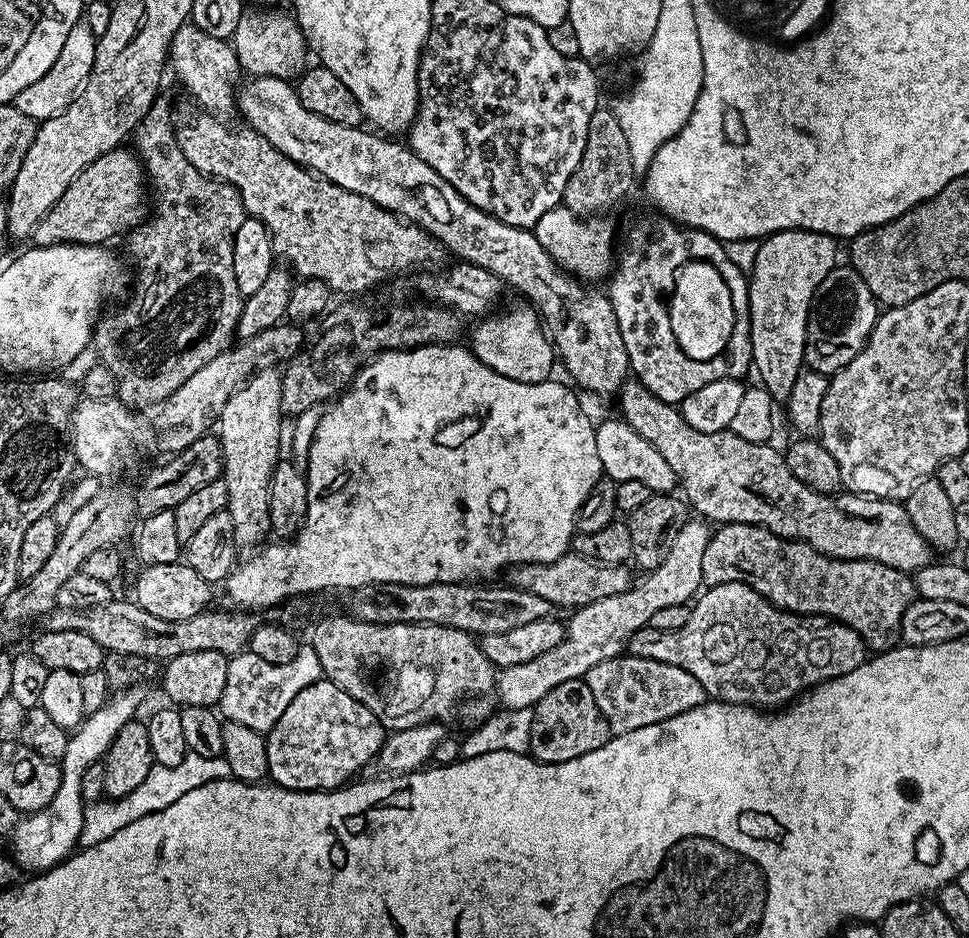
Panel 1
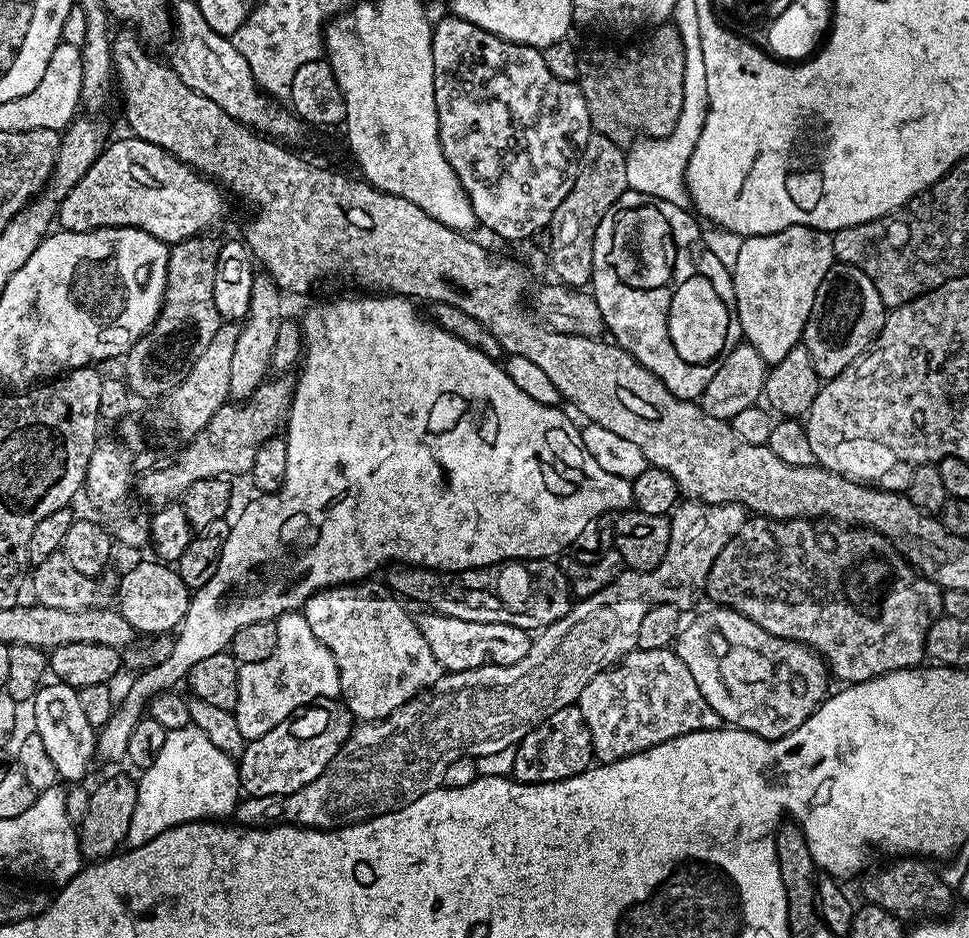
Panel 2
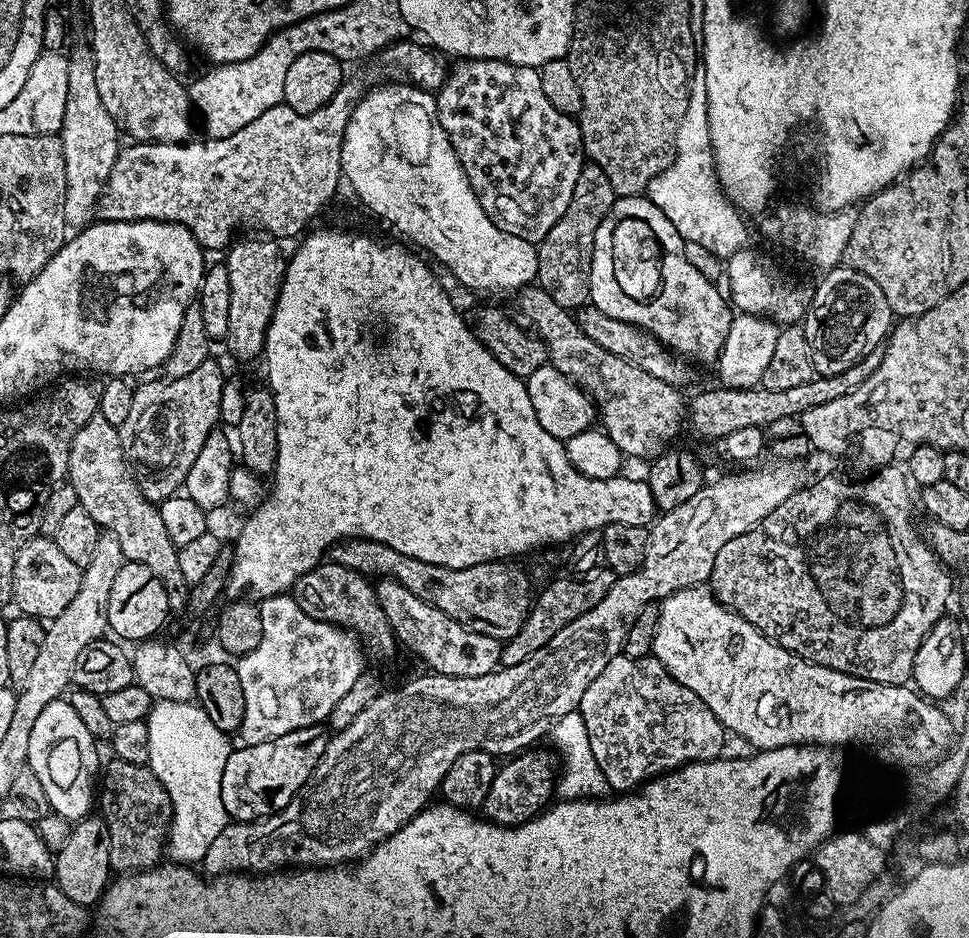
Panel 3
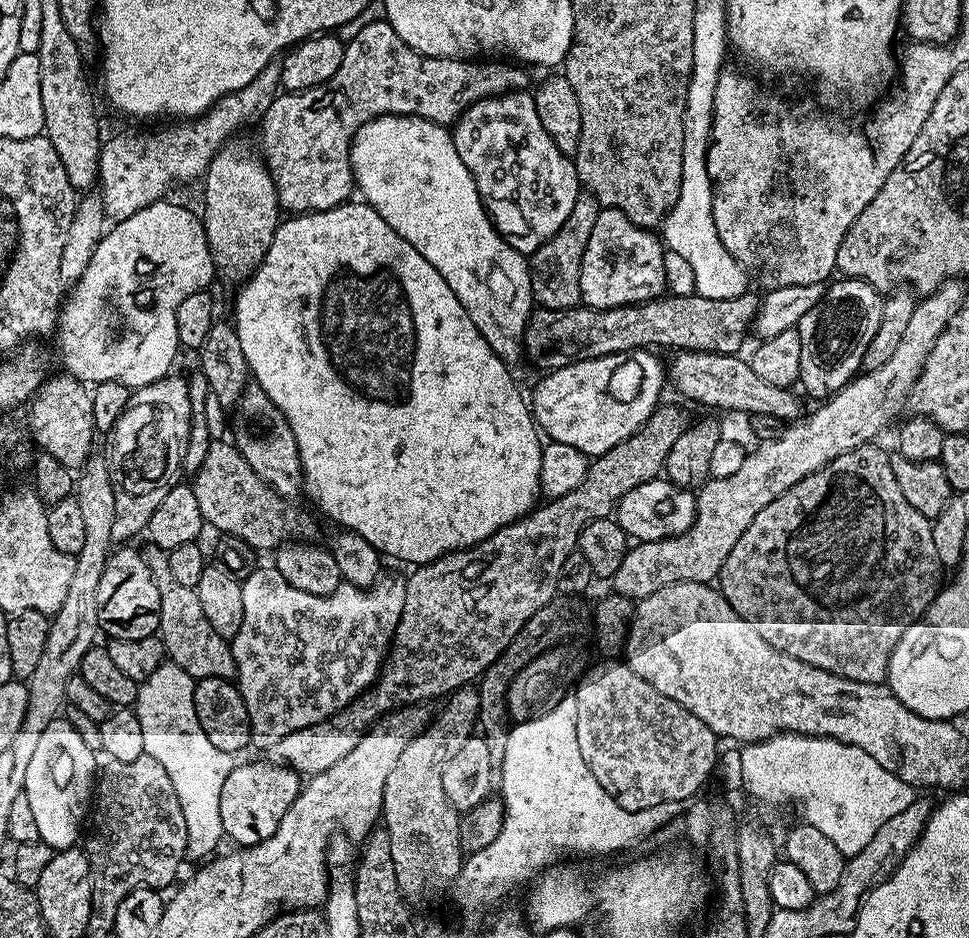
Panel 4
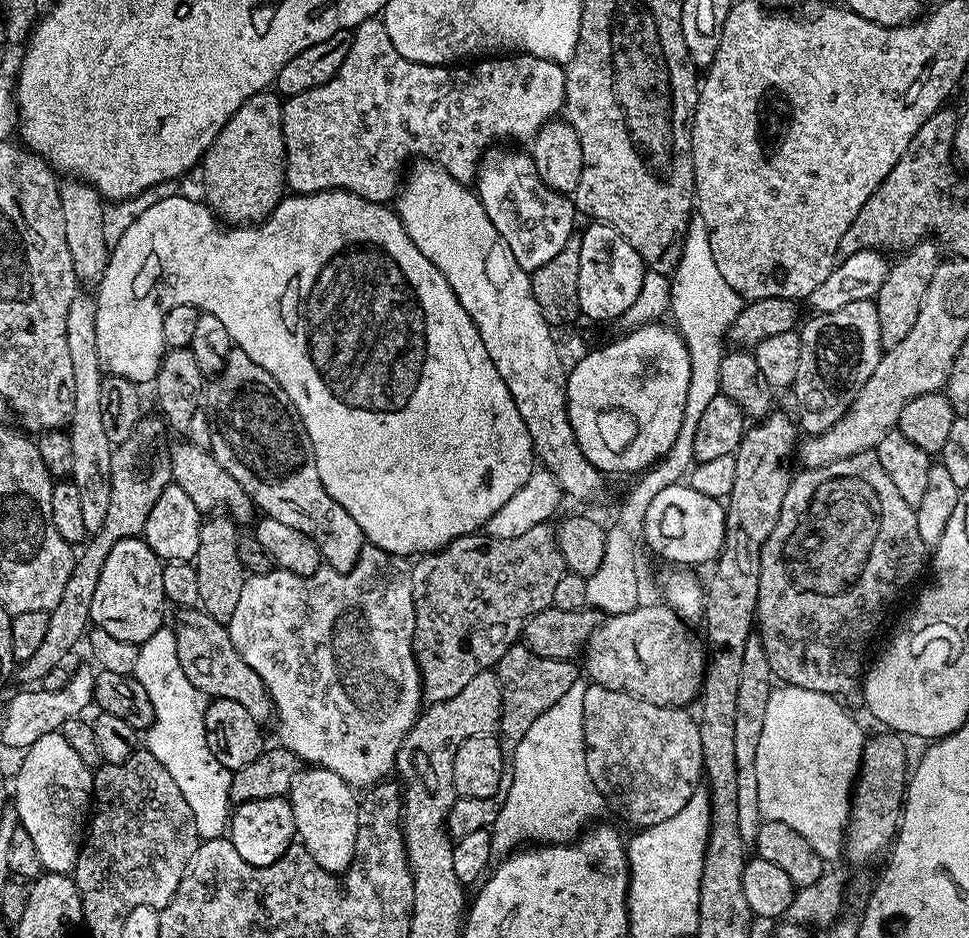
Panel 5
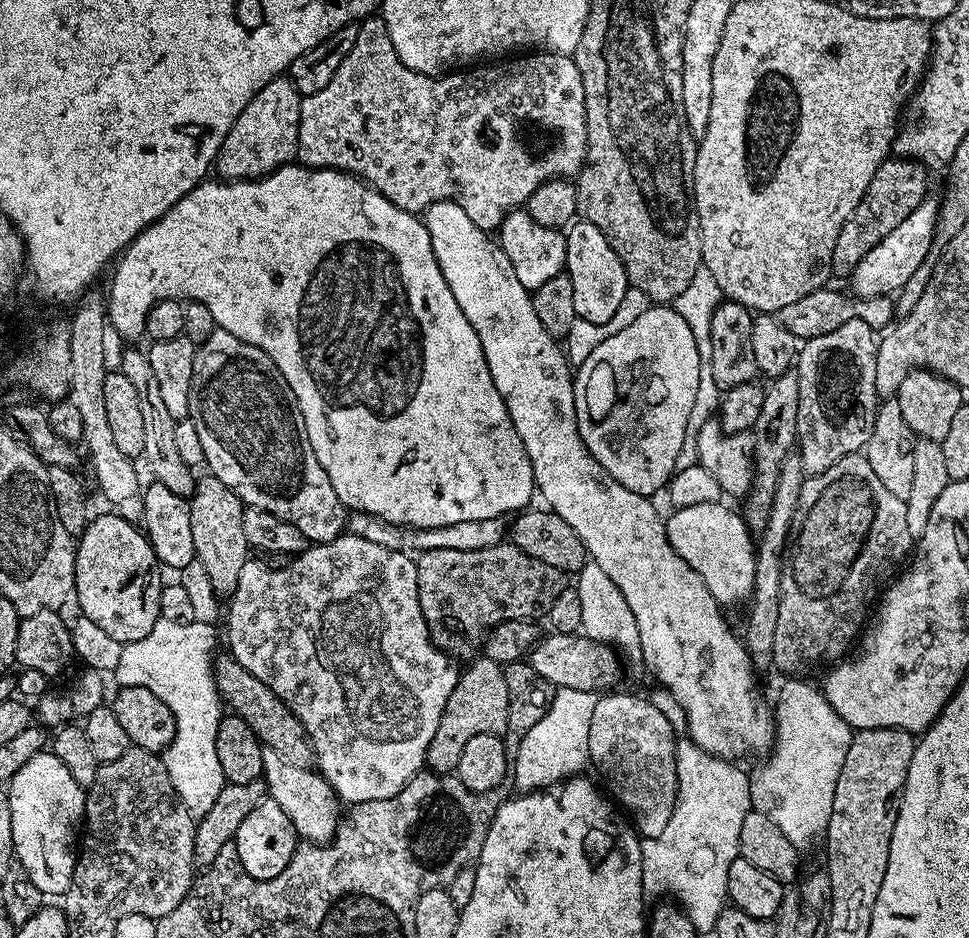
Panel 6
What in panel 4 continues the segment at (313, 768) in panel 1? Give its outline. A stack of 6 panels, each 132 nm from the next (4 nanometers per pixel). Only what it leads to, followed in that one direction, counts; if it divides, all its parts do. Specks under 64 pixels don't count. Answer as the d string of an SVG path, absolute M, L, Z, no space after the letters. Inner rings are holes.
M260 760L253 764L237 763L220 787L224 835L229 841L233 840L233 845L242 848L266 842L266 838L277 832L280 820L286 810L290 810L302 787L302 777L294 769Z

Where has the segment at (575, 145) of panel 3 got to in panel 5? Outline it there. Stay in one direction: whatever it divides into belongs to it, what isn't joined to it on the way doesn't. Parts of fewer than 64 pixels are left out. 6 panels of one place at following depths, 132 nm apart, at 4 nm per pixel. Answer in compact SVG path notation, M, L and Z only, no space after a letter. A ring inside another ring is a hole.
M496 146L485 151L480 167L476 169L474 191L480 197L490 222L494 222L494 230L498 230L506 246L510 246L510 254L514 254L518 266L531 274L538 266L546 266L546 262L550 262L550 258L554 258L554 254L566 246L566 242L574 235L575 228L572 227L576 224L578 213L575 203L565 193L546 187L536 172L536 163L527 151L515 152L512 148L515 147Z

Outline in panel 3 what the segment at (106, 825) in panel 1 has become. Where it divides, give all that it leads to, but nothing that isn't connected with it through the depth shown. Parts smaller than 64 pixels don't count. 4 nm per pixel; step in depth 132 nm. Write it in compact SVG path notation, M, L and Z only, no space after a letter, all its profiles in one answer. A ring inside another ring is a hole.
M157 700L147 718L150 758L147 767L162 782L172 803L172 825L168 827L166 856L171 863L196 866L210 850L214 838L230 823L222 806L222 770L234 747L229 733L210 722L210 714L195 702Z

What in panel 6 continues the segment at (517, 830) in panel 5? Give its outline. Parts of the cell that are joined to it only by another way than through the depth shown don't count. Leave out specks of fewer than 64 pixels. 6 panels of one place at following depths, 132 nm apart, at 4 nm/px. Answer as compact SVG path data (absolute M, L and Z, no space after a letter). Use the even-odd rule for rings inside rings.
M561 688L555 693L553 702L550 705L544 718L539 719L534 726L530 727L530 730L526 732L526 736L522 738L521 746L518 747L517 762L516 762L516 787L521 793L527 794L529 792L539 792L541 790L547 790L553 786L559 786L566 780L571 780L573 776L581 775L585 770L584 767L589 767L590 757L588 755L588 739L590 738L590 722L594 718L594 706L596 705L598 696L597 693L587 692L586 690L572 690Z

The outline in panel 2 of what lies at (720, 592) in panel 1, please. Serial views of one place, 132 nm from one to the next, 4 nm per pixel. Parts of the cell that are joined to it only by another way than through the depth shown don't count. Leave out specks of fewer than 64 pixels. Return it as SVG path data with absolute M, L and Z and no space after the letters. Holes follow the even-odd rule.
M712 606L709 609L709 612L702 613L697 620L692 620L689 624L687 621L681 627L679 635L674 641L676 656L682 658L682 662L686 662L686 670L690 670L690 674L694 674L694 682L698 682L698 690L702 690L702 698L706 698L706 702L717 712L725 725L753 732L767 740L777 740L794 730L798 730L798 726L802 726L802 722L806 722L806 718L812 715L812 711L818 707L820 701L829 695L828 680L830 681L830 669L824 657L818 652L813 652L808 645L799 644L797 640L783 640L766 630L762 630L762 626L750 622L750 618L746 618L741 612L735 612L733 608Z

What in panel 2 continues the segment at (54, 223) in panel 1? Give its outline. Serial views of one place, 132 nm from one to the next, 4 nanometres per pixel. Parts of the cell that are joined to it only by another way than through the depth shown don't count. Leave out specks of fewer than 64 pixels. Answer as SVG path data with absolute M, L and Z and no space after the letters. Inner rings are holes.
M125 135L125 140L116 140L107 145L100 157L90 166L90 170L86 170L86 174L75 186L70 190L70 194L66 194L66 198L60 204L58 213L58 224L63 231L66 232L93 232L99 228L137 228L146 234L150 234L154 238L158 238L162 243L169 246L173 244L181 244L184 240L190 240L194 236L211 233L211 228L216 228L224 220L224 196L221 185L217 181L199 173L196 169L188 164L183 164L178 157L172 153L162 150L158 146L154 146L154 142L146 142L139 140L137 136Z

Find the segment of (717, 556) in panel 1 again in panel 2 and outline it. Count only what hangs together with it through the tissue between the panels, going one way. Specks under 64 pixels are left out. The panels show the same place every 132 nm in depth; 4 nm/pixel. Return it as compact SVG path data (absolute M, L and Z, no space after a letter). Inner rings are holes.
M756 516L745 519L744 525L722 546L722 554L714 558L710 566L710 574L706 585L706 596L712 599L716 606L733 608L735 612L741 612L750 622L762 626L770 634L774 634L783 640L797 640L799 644L806 644L813 652L820 653L824 657L831 675L836 676L840 682L857 684L863 680L873 680L894 670L917 667L925 659L924 643L926 634L930 630L933 620L937 620L942 614L944 597L942 589L937 584L930 582L924 575L909 566L906 560L900 556L900 551L882 534L878 534L869 528L854 528L846 524L839 524L836 520L823 518L809 518L807 520L769 520L766 516Z

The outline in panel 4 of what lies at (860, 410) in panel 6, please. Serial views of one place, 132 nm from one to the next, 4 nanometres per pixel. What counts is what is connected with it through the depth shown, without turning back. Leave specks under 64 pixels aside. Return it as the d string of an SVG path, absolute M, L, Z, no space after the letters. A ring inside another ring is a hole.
M851 278L837 279L837 284L827 285L824 297L800 319L800 341L802 342L802 366L800 367L799 387L804 387L816 402L824 402L841 392L861 371L866 354L866 346L870 346L870 338L878 334L878 326L882 318L884 301L881 293L876 291L865 280Z

